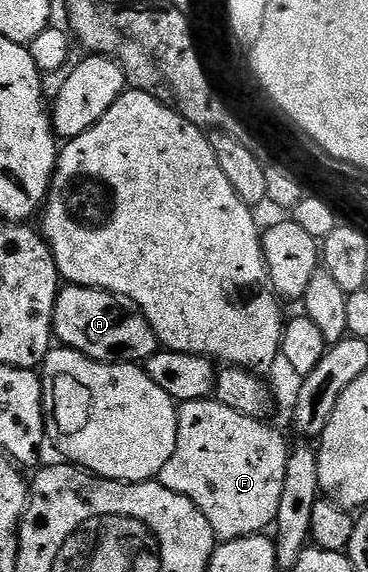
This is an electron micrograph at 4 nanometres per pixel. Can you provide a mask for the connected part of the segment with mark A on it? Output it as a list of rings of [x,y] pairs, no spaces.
[[[65,286],[58,291],[55,302],[55,314],[53,315],[54,337],[64,347],[74,348],[82,352],[87,358],[97,360],[101,364],[135,364],[150,360],[159,351],[157,335],[145,320],[141,309],[131,298],[117,296],[113,292],[105,292],[102,288],[78,288]]]

